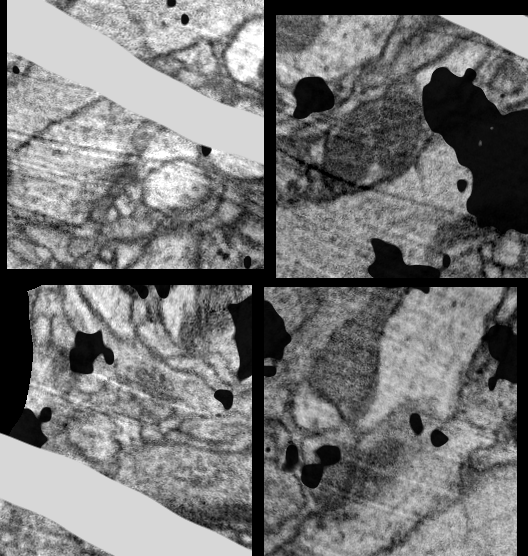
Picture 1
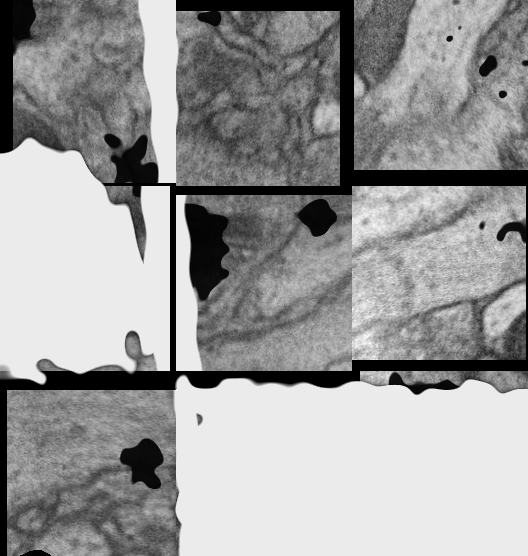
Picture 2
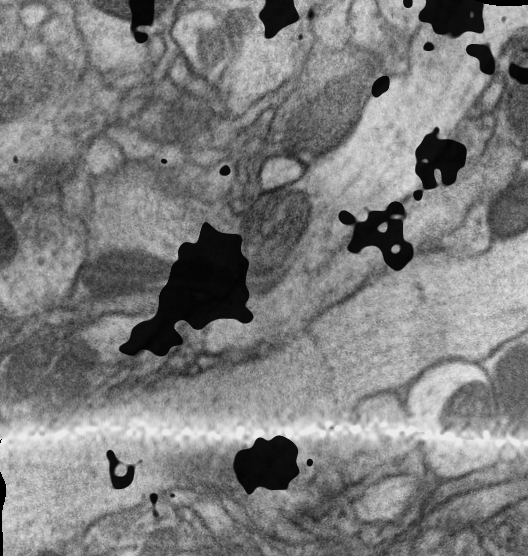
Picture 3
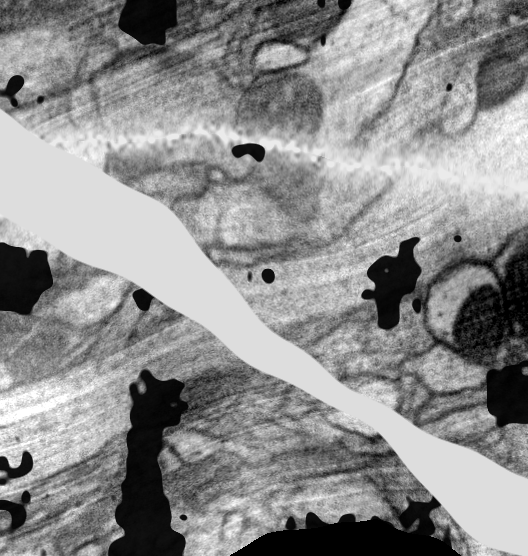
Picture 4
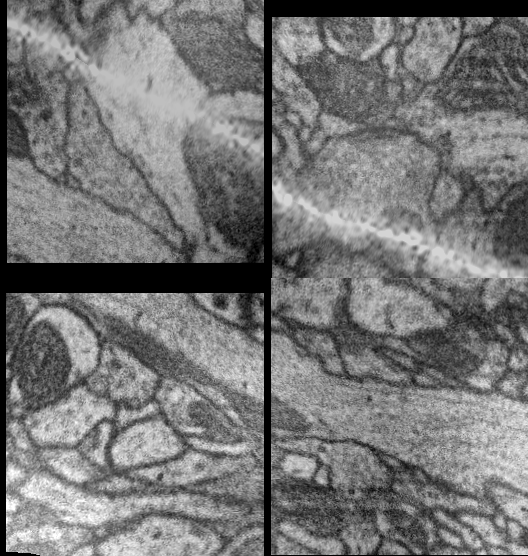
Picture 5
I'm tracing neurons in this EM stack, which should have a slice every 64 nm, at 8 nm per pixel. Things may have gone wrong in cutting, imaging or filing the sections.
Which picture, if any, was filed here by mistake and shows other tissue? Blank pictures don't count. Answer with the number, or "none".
none

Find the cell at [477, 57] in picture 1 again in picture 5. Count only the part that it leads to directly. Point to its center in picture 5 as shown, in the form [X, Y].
[390, 309]

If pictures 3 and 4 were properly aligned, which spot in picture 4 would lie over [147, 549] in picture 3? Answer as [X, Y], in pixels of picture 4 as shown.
[111, 489]

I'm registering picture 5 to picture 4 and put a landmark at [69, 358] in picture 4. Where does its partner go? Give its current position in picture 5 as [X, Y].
[406, 362]

